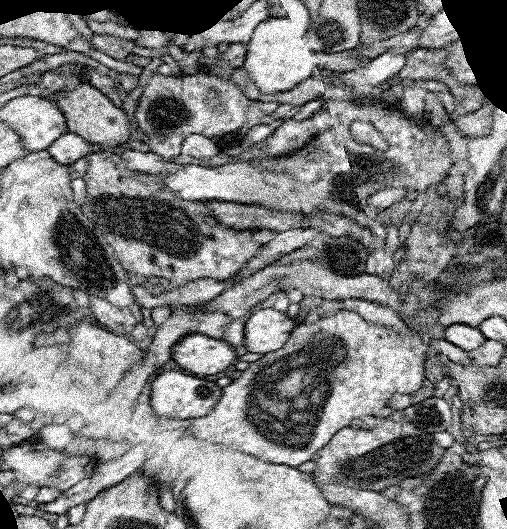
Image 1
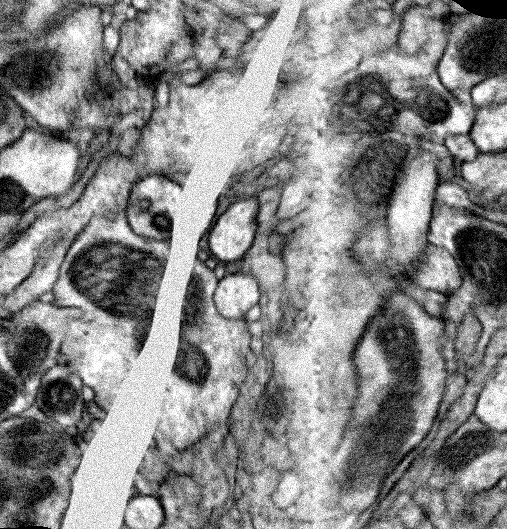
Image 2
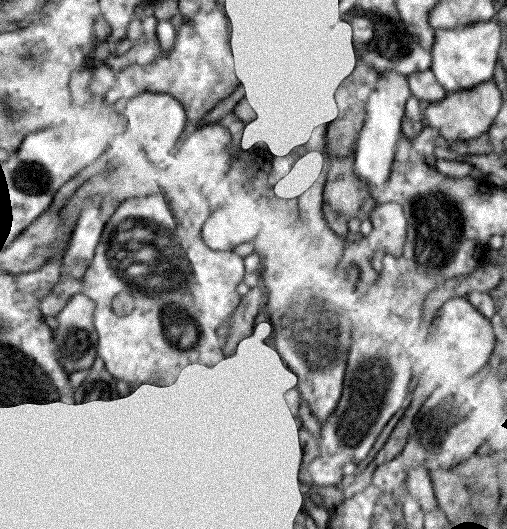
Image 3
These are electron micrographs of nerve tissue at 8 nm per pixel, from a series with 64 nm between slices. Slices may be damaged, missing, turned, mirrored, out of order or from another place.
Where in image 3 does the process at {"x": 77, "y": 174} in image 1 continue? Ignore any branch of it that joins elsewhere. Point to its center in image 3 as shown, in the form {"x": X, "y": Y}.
{"x": 411, "y": 130}

